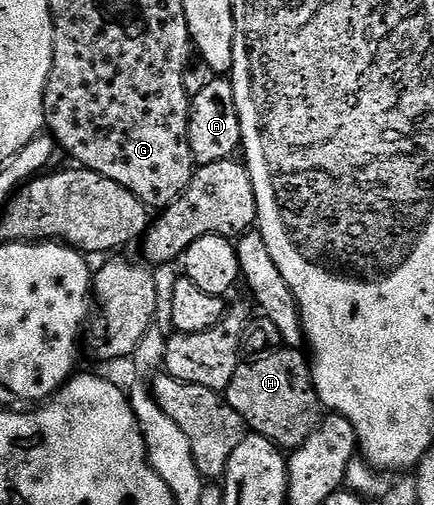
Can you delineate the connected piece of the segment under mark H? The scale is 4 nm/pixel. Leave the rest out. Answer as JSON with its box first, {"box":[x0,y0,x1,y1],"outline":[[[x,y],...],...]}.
{"box":[223,347,323,450],"outline":[[[282,347],[266,357],[255,357],[238,365],[223,396],[254,434],[265,436],[282,450],[300,448],[322,423],[323,406],[313,382],[311,361],[302,350]]]}

